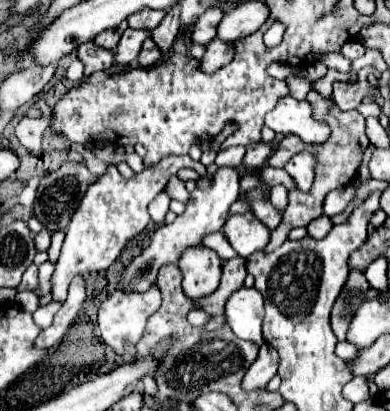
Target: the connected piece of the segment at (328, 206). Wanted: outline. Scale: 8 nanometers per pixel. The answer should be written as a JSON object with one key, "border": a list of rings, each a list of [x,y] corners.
{"border":[[[353,184],[329,192],[327,198],[325,198],[325,202],[323,202],[323,214],[325,216],[341,214],[353,202],[353,198],[355,198],[355,186]]]}

